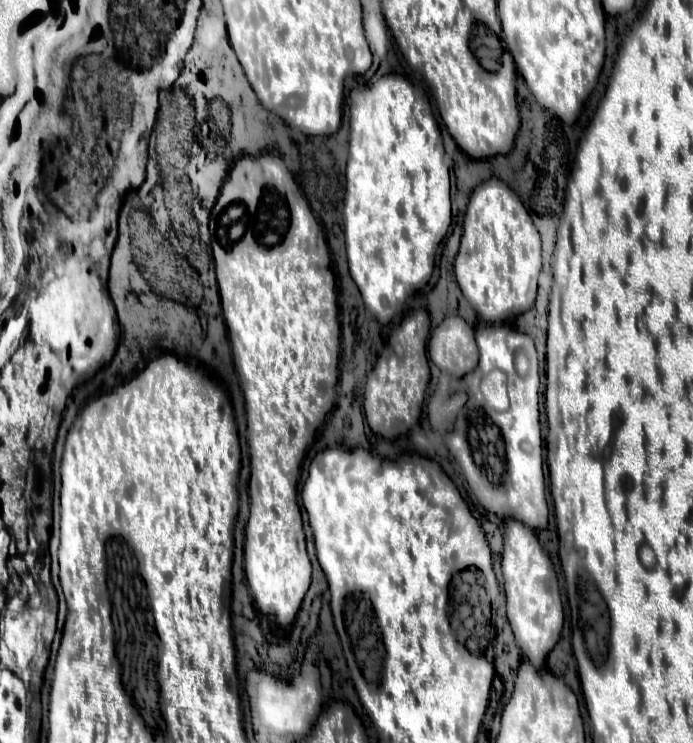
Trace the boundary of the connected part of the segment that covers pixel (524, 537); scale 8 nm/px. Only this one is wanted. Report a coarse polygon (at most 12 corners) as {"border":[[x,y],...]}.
{"border":[[506,522],[502,574],[514,642],[536,670],[564,622],[536,532]]}

